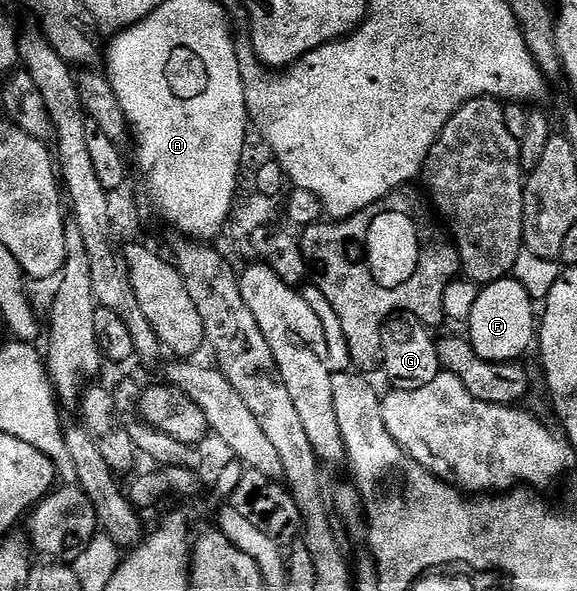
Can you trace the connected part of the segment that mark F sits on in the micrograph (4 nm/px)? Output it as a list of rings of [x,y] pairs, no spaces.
[[[515,279],[491,281],[477,292],[474,311],[466,323],[466,329],[467,340],[472,342],[479,357],[487,361],[516,363],[531,345],[533,348],[537,340],[538,309],[522,283]]]

